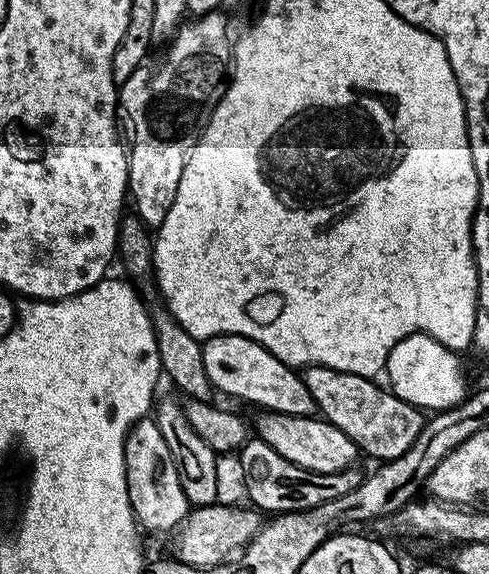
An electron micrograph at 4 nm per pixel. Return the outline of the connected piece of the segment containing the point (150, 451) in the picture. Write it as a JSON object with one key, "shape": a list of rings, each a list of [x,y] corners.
{"shape":[[[152,418],[134,423],[126,436],[124,458],[128,498],[134,511],[134,519],[145,531],[147,528],[150,532],[173,533],[185,520],[192,505],[184,494],[184,486],[180,486],[180,474],[176,470],[172,450],[168,450],[168,442],[164,442],[164,434],[160,434],[160,426],[156,426]]]}

